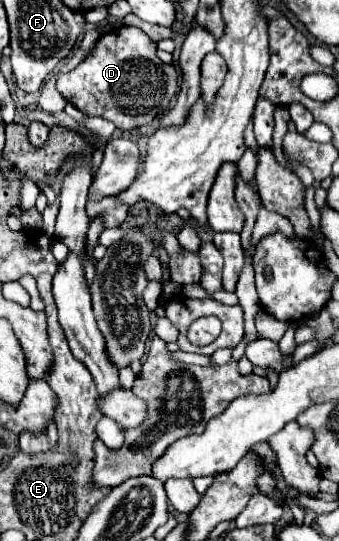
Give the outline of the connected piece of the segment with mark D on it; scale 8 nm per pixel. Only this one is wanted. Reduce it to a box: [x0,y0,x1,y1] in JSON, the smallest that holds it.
[56,26,178,130]

